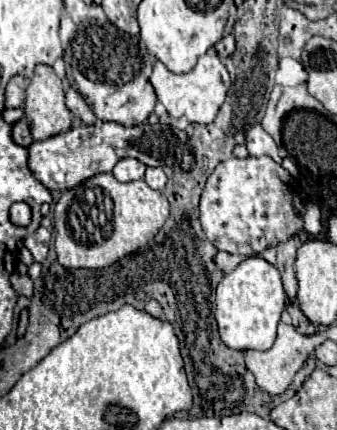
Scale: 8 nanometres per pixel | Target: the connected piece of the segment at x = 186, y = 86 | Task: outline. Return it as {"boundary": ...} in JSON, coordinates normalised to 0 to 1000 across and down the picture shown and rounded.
{"boundary":[[[623,114],[617,123],[605,123],[588,137],[588,147],[582,147],[582,156],[570,165],[540,170],[540,174],[522,174],[522,170],[499,165],[487,156],[487,147],[463,142],[445,193],[457,198],[469,235],[493,249],[504,272],[516,272],[516,277],[552,272],[564,286],[617,291],[623,281],[635,281],[653,244],[671,230],[671,216],[677,216],[677,202],[682,202],[682,174],[677,174],[665,147],[647,137],[641,119]]]}

